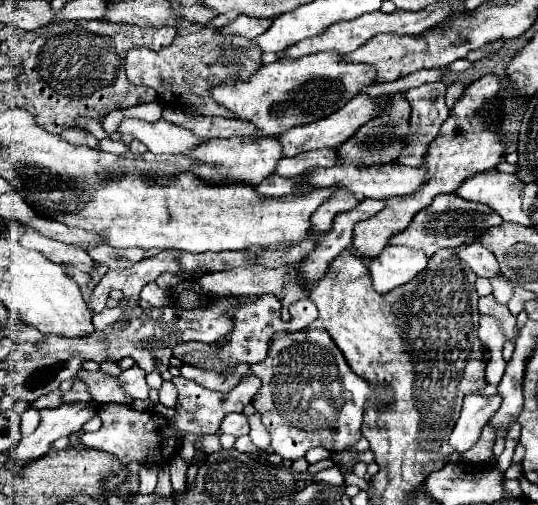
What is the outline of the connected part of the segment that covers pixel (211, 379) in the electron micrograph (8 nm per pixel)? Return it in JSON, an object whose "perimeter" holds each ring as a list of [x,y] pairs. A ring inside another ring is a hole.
{"perimeter":[[[245,363],[237,365],[233,375],[219,375],[219,373],[197,369],[193,365],[181,367],[181,377],[199,383],[205,389],[213,389],[213,391],[221,391],[221,393],[227,393],[229,389],[233,389],[233,385],[237,385],[237,381],[241,381],[241,377],[245,377],[247,373],[249,373],[249,365],[245,365]]]}

